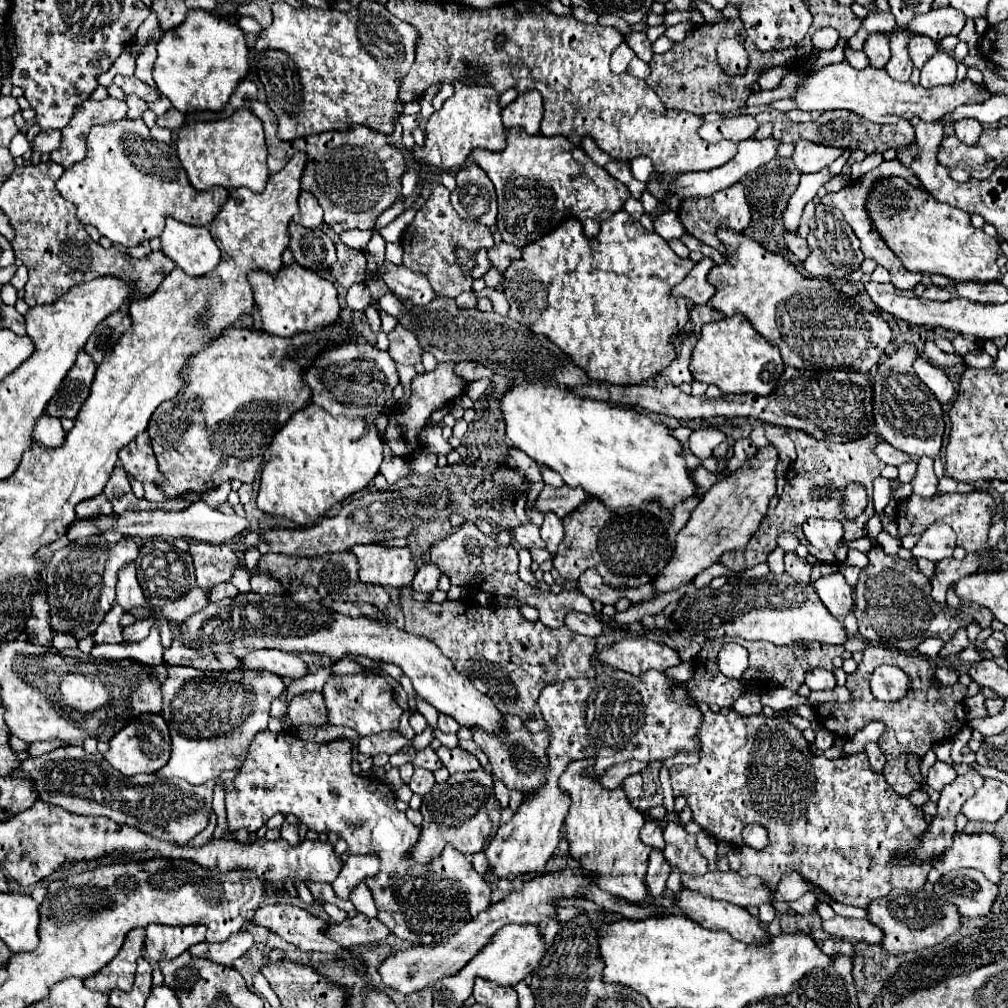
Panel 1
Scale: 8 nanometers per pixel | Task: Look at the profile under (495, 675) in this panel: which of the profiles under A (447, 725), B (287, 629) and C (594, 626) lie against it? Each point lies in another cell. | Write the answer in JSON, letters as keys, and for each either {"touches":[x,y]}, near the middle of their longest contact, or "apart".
{"A":"apart","B":{"touches":[455,668]},"C":{"touches":[580,633]}}

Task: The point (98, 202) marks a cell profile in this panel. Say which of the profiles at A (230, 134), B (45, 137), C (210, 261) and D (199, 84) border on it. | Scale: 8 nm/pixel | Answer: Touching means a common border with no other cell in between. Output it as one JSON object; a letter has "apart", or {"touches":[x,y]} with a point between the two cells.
{"A":{"touches":[189,178]},"B":"apart","C":{"touches":[180,221]},"D":"apart"}

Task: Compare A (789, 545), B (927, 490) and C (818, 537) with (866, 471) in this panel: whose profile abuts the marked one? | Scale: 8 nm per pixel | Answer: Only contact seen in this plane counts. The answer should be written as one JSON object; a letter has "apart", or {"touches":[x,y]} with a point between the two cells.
{"A":{"touches":[788,531]},"B":"apart","C":{"touches":[824,518]}}

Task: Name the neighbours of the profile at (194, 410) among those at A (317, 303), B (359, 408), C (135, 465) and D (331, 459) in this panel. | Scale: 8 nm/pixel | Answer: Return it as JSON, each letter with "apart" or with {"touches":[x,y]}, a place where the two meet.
{"A":{"touches":[299,331]},"B":{"touches":[313,364]},"C":{"touches":[156,459]},"D":{"touches":[285,423]}}

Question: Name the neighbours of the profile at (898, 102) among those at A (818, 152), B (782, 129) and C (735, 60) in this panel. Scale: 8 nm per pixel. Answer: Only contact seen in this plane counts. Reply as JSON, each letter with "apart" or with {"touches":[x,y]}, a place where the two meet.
{"A":"apart","B":{"touches":[865,118]},"C":"apart"}

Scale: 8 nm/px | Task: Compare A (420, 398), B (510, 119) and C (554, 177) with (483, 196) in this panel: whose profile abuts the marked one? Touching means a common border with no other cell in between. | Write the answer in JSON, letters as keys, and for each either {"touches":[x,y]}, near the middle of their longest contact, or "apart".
{"A":"apart","B":"apart","C":{"touches":[494,190]}}

